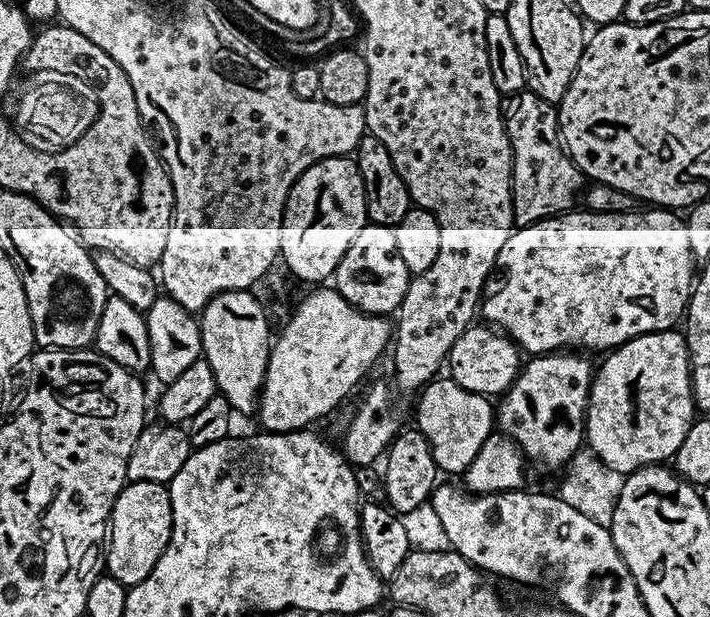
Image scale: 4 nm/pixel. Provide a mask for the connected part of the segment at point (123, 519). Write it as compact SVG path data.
M158 482L125 483L112 504L112 519L106 537L106 572L119 584L142 582L166 550L172 533L172 507L167 487Z

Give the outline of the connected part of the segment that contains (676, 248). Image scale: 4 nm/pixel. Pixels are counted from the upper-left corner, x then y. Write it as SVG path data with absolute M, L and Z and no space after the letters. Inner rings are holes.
M656 206L652 212L637 210L635 212L589 212L587 210L569 210L558 216L550 216L536 224L525 224L517 227L506 238L506 246L498 250L498 258L494 262L488 281L484 284L482 303L478 309L481 317L485 316L489 325L503 331L525 353L543 354L557 350L588 350L584 348L604 348L611 350L632 340L635 336L645 336L647 332L667 332L677 327L676 319L685 315L688 300L694 287L694 259L686 234L686 226L675 211Z

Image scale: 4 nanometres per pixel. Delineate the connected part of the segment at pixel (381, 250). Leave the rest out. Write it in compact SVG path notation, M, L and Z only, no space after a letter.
M369 222L364 225L362 230L358 230L358 238L354 238L354 242L350 242L346 254L342 254L334 273L334 287L336 292L342 294L342 298L346 298L346 302L350 302L350 306L354 306L358 311L367 312L370 316L387 317L388 312L395 313L400 307L402 298L406 298L409 279L410 273L406 262L402 262L402 254L398 254L394 228Z

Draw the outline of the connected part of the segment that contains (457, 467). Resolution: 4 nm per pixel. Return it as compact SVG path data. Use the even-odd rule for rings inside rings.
M433 378L424 385L416 404L415 427L426 438L441 473L462 474L474 462L474 454L494 432L494 404L489 397L458 386L451 378Z

